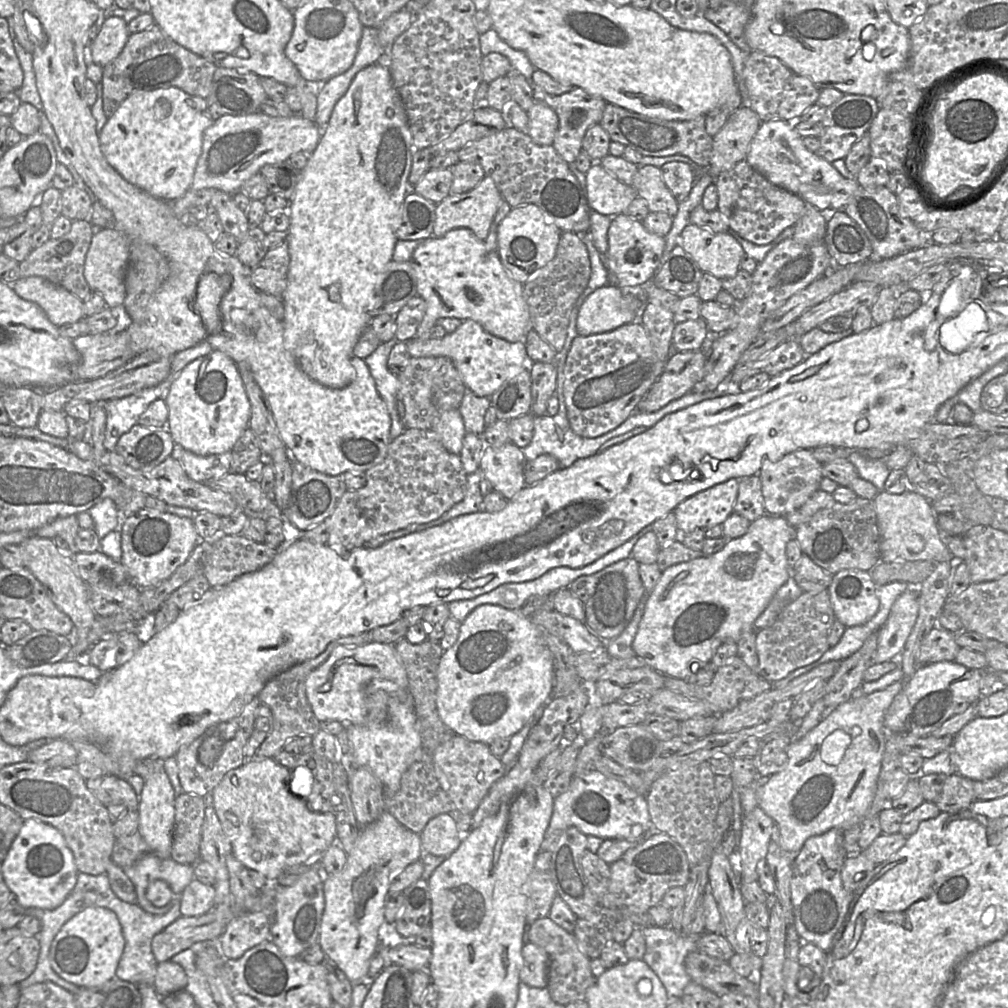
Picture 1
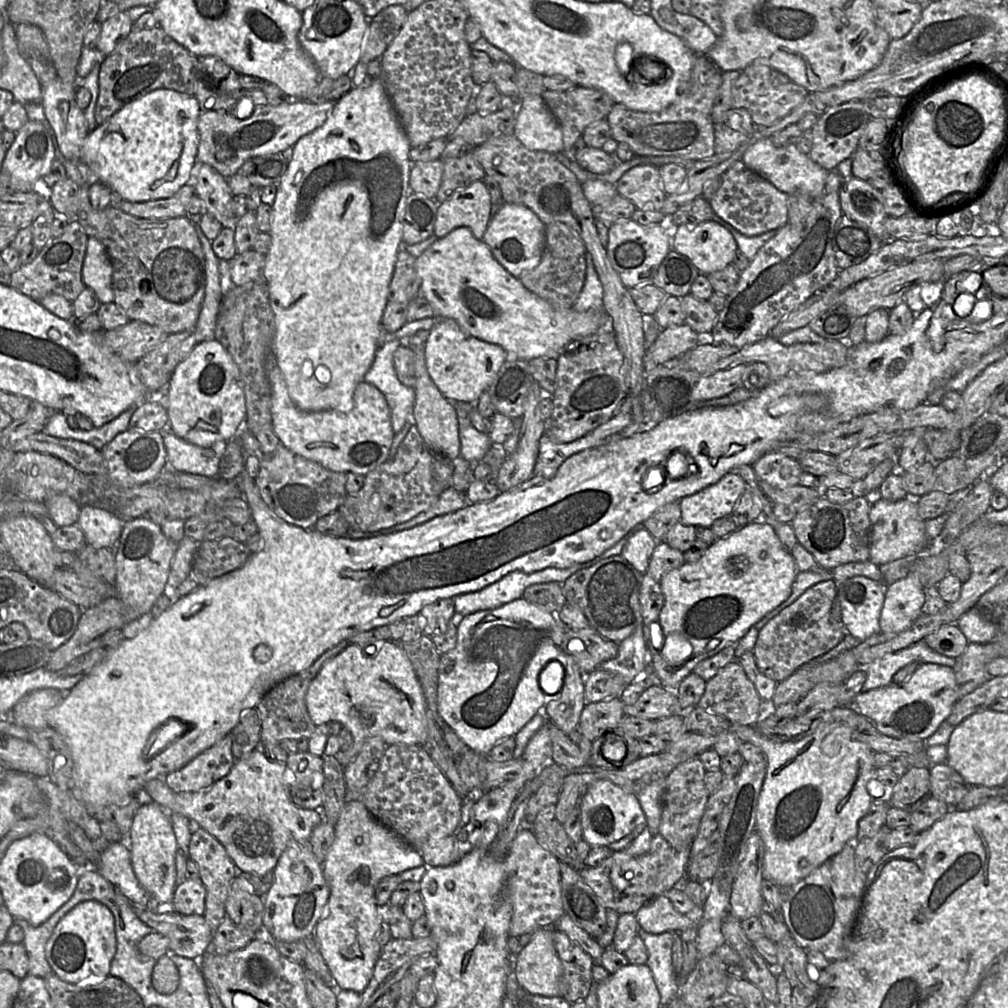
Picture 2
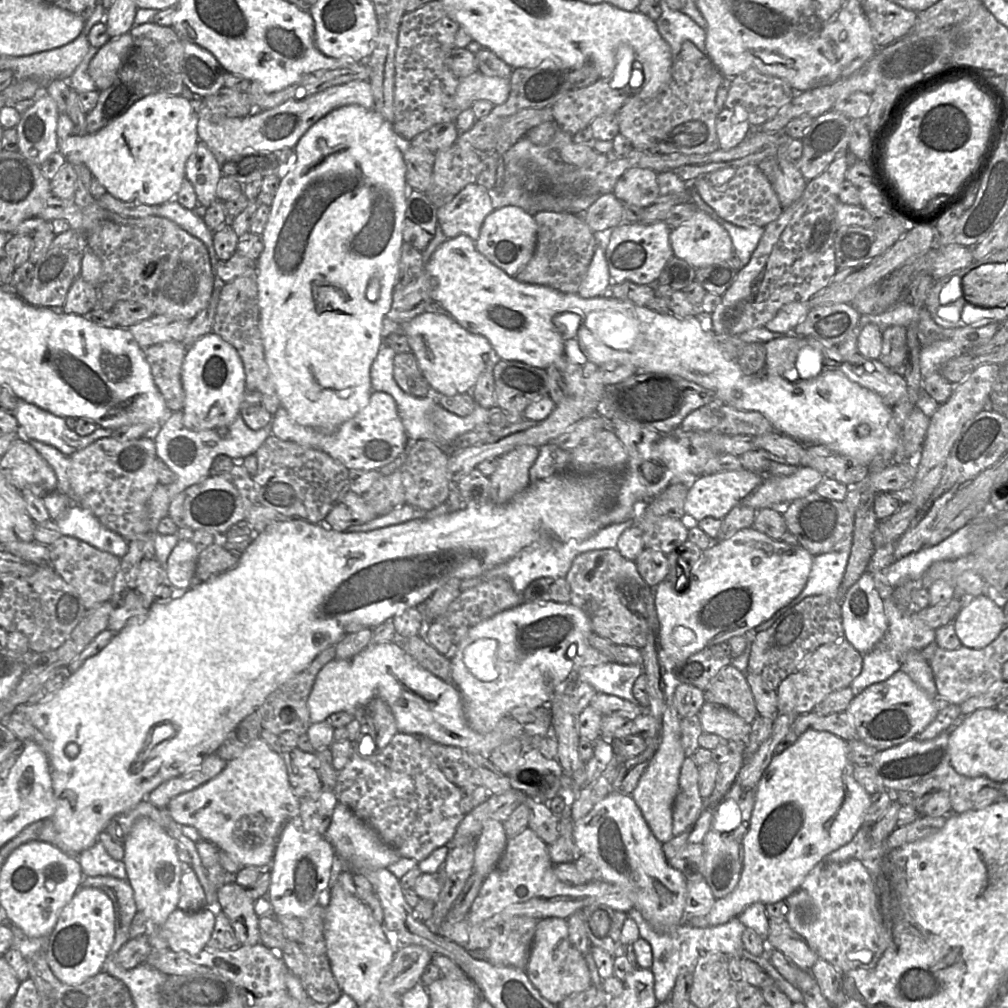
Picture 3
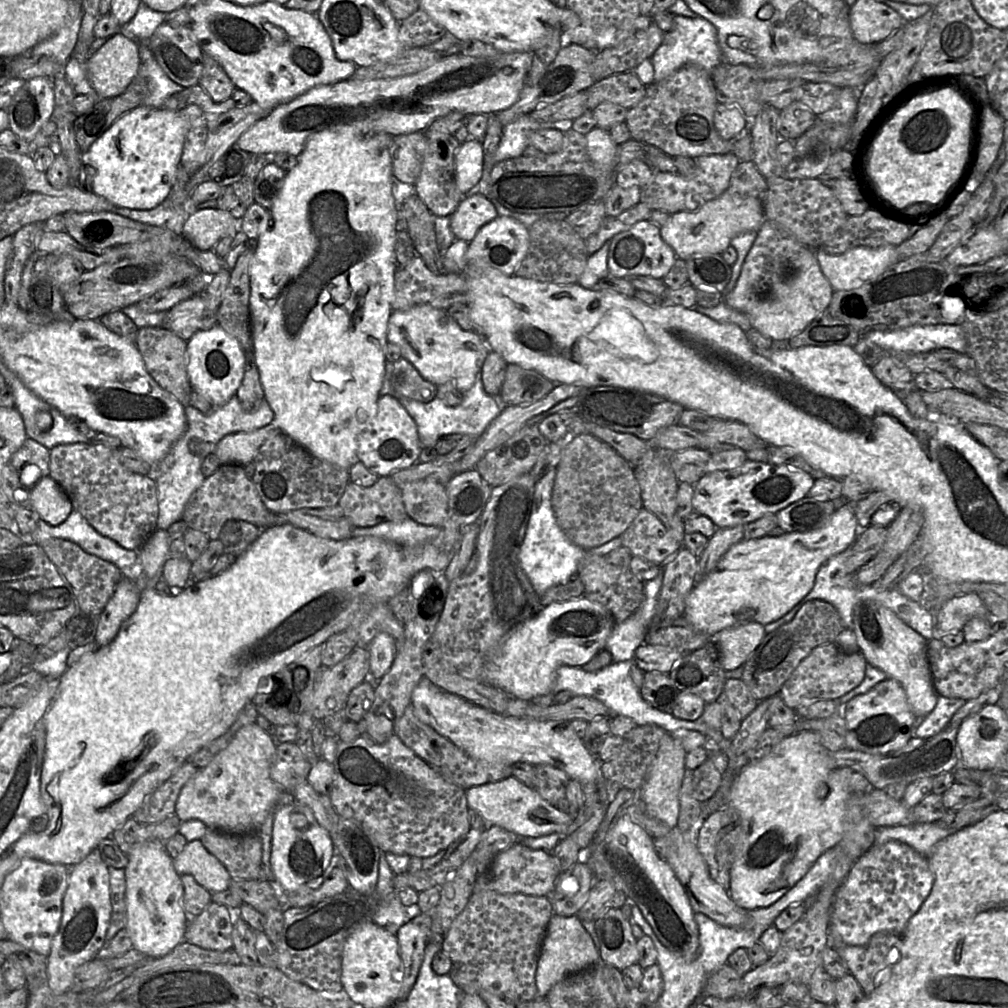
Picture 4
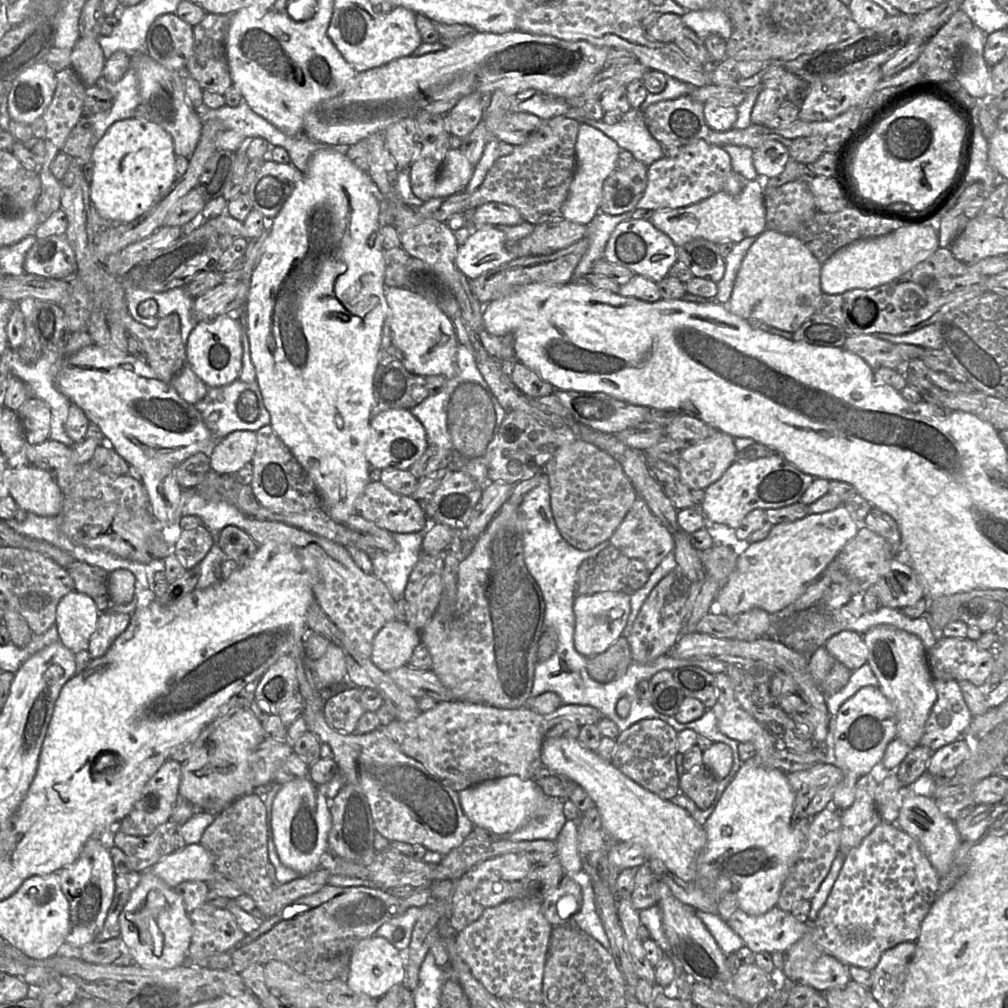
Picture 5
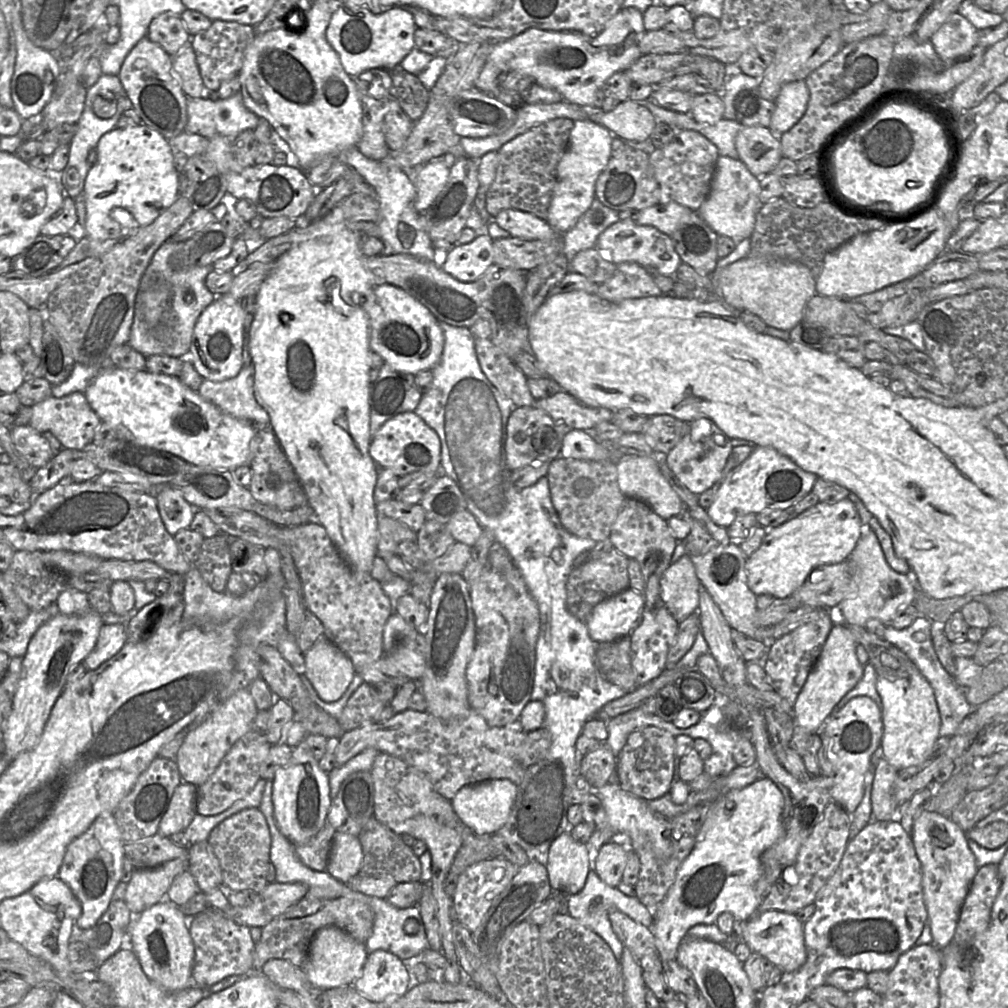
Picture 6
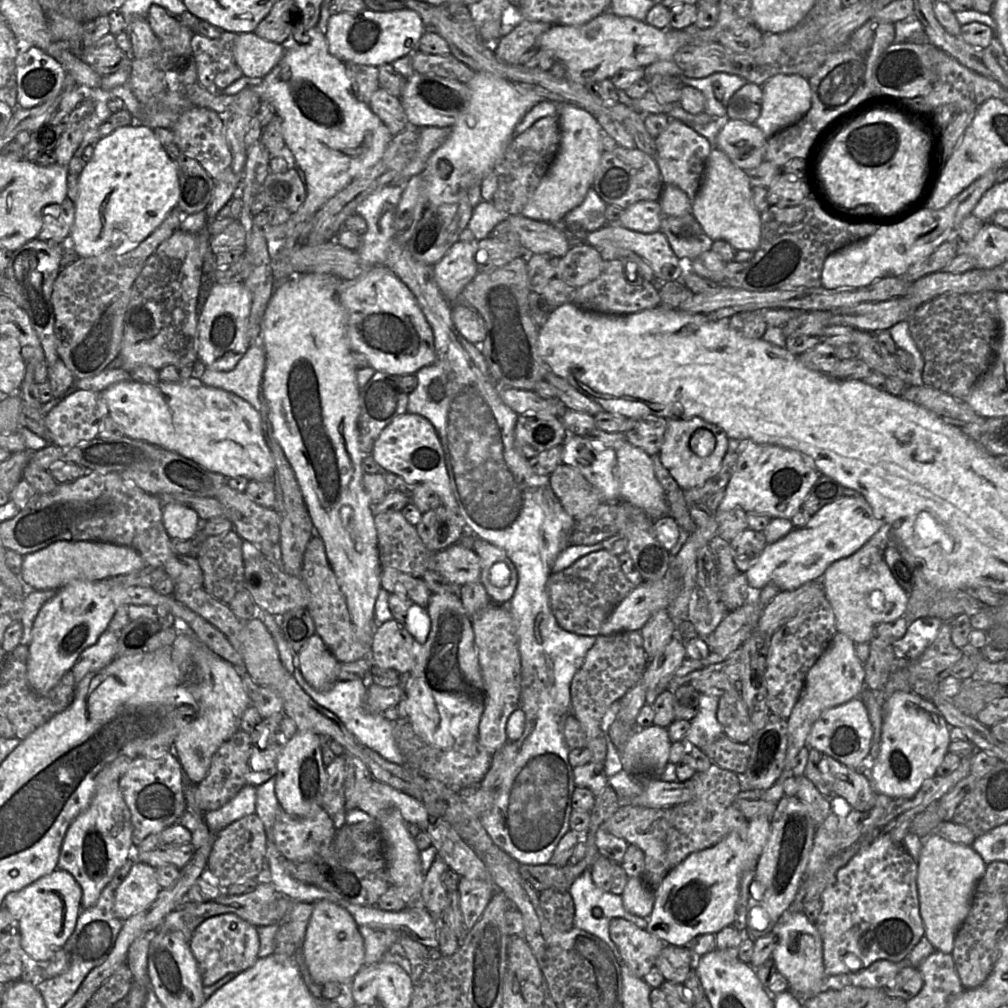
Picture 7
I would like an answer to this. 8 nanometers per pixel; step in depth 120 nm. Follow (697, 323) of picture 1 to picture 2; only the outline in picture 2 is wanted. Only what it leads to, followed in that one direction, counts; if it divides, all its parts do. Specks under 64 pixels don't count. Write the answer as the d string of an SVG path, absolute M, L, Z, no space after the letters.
M687 324L662 329L654 344L644 355L644 366L648 372L653 366L678 357L698 346L698 333Z

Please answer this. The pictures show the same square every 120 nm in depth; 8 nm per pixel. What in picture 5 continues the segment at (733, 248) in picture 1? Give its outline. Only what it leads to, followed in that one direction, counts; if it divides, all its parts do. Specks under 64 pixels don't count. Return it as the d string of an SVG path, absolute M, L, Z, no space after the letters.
M764 178L747 181L741 193L731 196L724 190L698 203L675 209L657 209L649 221L671 238L676 247L704 238L716 244L738 243L748 237L758 237L767 230L764 201Z

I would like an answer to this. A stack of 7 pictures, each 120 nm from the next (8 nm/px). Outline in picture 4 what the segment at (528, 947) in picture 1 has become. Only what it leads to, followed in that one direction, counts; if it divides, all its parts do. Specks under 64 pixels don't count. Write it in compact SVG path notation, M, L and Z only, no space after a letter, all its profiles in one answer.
M553 914L548 923L538 959L535 978L537 994L546 997L551 988L566 976L596 965L605 965L600 955L600 949L595 945L577 915L565 917Z

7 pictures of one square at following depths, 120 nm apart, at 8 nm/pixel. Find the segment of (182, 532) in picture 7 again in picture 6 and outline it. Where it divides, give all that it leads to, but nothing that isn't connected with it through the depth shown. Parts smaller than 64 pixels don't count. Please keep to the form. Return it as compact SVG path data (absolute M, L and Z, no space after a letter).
M165 487L155 497L163 524L172 536L189 528L197 509L179 490Z

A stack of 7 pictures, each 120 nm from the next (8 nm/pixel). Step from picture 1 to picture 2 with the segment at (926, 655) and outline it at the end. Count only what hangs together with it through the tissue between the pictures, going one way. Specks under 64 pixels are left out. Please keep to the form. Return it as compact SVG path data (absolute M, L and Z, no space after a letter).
M956 624L941 625L923 640L934 651L950 658L960 656L969 643Z

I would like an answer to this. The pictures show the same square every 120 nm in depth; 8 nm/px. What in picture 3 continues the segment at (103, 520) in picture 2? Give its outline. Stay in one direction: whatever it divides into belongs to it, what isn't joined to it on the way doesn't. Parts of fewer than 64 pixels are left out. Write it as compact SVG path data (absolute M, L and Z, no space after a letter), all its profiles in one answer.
M73 504L67 512L54 520L63 536L84 541L100 551L118 558L125 556L128 542L119 534L109 530L88 509Z

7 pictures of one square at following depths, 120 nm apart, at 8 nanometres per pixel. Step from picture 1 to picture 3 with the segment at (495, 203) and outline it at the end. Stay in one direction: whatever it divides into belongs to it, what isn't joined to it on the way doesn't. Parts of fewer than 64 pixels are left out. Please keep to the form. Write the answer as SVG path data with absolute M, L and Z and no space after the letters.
M475 182L438 208L437 220L448 239L465 234L476 241L484 219L493 210L490 191Z

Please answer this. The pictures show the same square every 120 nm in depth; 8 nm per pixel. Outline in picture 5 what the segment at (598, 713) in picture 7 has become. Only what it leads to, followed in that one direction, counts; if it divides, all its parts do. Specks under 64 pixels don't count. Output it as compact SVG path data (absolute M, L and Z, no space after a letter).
M621 636L607 650L587 661L589 676L600 683L609 683L622 677L632 662L626 637Z

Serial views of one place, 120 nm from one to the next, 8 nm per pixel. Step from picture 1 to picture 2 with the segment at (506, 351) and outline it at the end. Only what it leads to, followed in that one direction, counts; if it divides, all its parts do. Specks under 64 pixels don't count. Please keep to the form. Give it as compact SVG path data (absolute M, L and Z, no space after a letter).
M437 317L425 344L428 373L445 398L476 402L494 380L508 353L501 346L483 341L466 332L455 320Z

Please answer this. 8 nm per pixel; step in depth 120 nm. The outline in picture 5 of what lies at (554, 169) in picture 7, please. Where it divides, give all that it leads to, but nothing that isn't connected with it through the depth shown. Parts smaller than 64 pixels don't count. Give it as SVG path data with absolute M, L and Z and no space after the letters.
M580 123L576 140L576 170L571 182L567 199L562 207L562 218L588 225L600 211L603 198L603 184L606 178L617 169L618 144L602 131Z

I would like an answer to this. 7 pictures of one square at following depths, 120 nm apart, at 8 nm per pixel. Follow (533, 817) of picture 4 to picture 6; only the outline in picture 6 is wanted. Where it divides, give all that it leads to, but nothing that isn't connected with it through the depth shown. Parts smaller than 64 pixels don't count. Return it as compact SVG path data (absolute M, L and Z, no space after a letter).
M491 780L462 787L451 802L459 818L477 834L494 834L506 823L516 793L517 785L511 780Z

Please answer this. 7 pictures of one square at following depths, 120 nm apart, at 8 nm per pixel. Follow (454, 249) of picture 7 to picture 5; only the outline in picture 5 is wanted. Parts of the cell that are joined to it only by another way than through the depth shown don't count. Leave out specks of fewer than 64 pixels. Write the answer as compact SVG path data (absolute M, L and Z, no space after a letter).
M496 226L486 229L472 229L472 234L460 246L456 267L468 279L498 268L513 260L510 244Z

